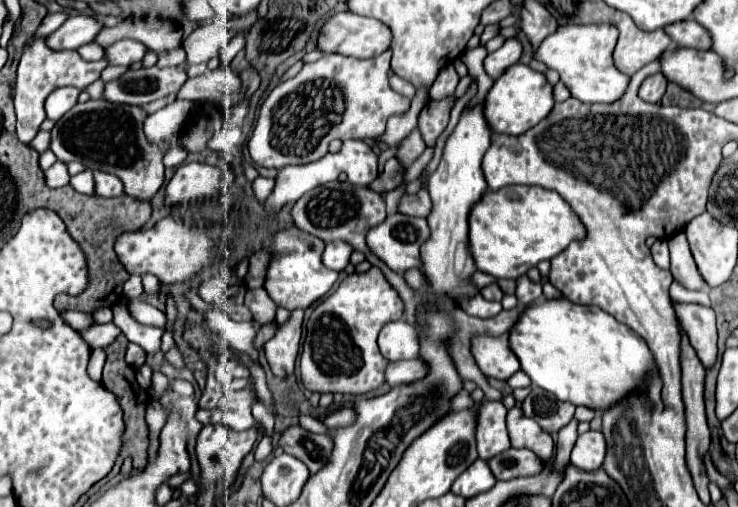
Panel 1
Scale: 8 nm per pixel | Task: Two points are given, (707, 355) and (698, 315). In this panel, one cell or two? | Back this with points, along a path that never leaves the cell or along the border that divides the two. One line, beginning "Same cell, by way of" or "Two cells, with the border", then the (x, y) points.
Same cell, by way of (705, 318)

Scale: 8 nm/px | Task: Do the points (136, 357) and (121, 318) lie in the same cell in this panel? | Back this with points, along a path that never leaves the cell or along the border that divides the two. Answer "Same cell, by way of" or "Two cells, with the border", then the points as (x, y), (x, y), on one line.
Two cells, with the border (129, 342), (136, 344), (137, 346), (139, 346), (139, 348), (142, 348), (147, 354)

